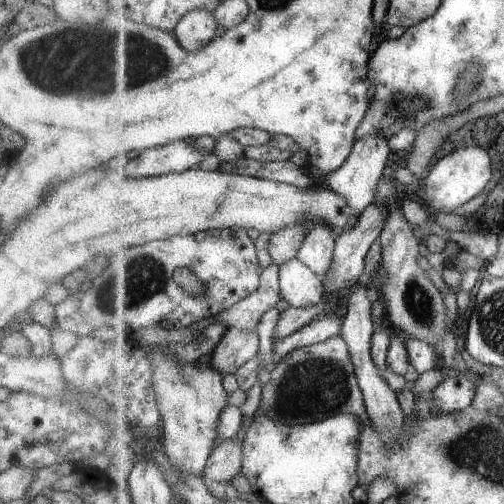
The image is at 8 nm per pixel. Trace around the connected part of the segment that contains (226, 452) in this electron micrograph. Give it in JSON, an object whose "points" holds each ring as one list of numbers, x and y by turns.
{"points":[[224,440,218,442,209,457,204,470,205,481,217,481,230,483,233,478,242,474,244,461,244,446,242,442]]}

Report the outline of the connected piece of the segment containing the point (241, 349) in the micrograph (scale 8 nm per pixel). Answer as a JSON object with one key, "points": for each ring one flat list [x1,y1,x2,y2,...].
{"points":[[229,327,225,336,212,352,210,364,223,374,233,375,247,360,258,356,260,348,260,332,257,329,245,330]]}

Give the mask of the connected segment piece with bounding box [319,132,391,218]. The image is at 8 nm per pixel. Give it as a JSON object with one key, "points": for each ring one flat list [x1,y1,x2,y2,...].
{"points":[[381,132,379,135,368,135,354,142,351,156,339,170,329,174,323,174,320,171,319,176,323,176,329,188,348,200,349,204,357,211,359,218,360,214,374,202,380,180,384,178,383,170,390,164,388,162,389,154,391,154,391,148,389,148,388,138,385,135]]}

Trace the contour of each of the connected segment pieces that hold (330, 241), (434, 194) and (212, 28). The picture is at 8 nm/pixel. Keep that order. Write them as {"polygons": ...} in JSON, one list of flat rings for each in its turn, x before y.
{"polygons":[[[317,224,309,229,296,258,323,278,332,265,337,237,333,229]],[[484,148,457,149,453,154,445,156,443,160,439,160,435,164,432,163,429,174,422,181,425,186,425,199,423,201,433,211,438,210,437,208,455,210,487,189,487,184,491,182,491,170,493,170,493,160]],[[195,9,181,19,173,33,185,50,197,52,217,36,217,30,219,30,217,24,213,13]]]}

